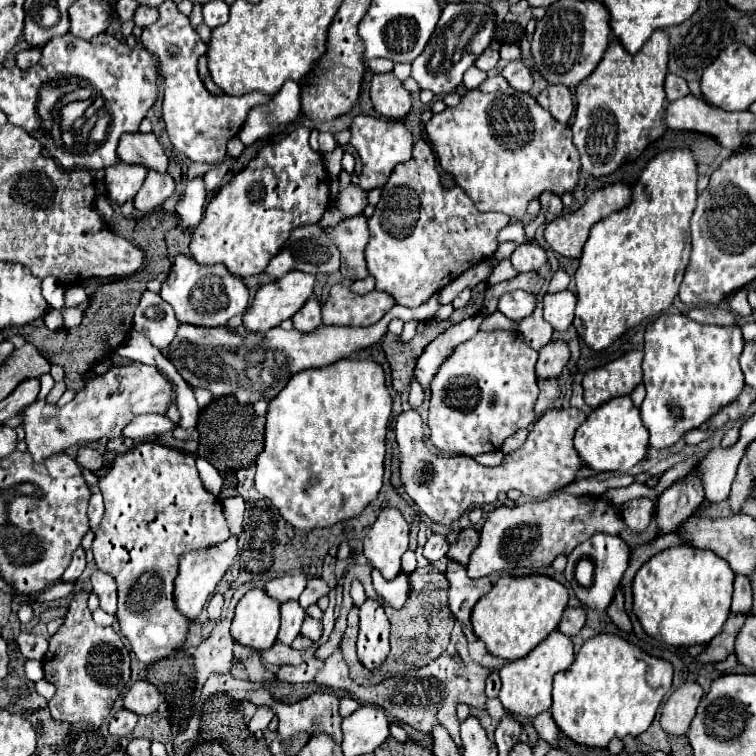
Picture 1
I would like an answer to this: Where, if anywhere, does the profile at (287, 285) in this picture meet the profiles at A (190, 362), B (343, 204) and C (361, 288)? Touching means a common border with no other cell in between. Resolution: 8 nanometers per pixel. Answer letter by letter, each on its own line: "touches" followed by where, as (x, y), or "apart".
A: touches (258, 331)
B: apart
C: apart

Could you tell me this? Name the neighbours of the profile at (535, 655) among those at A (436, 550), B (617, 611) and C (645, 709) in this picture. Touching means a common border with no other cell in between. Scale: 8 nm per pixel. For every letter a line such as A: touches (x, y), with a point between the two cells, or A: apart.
A: apart
B: apart
C: touches (554, 677)

